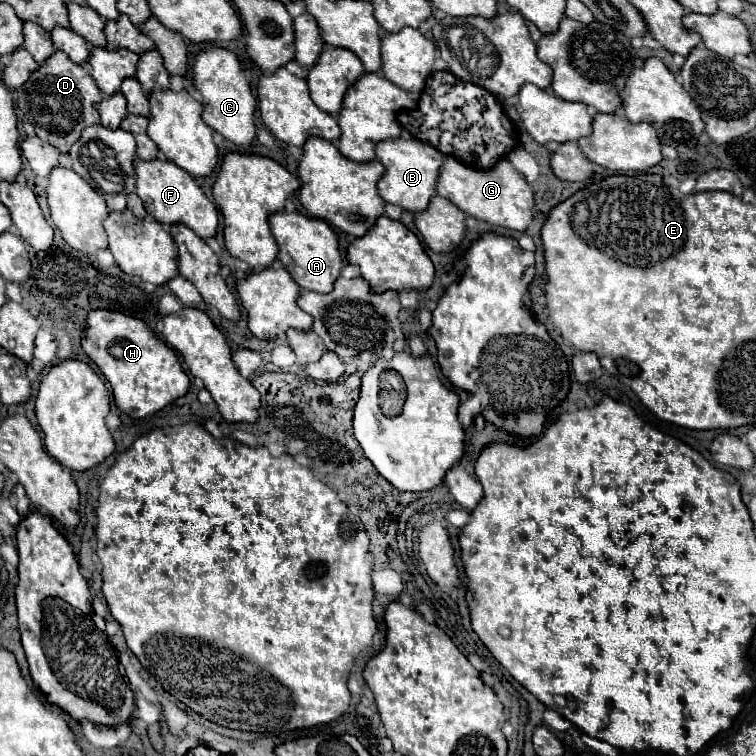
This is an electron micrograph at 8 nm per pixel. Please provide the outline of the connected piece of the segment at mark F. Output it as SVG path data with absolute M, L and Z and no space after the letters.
M135 158L135 174L137 174L137 196L143 200L147 212L161 224L185 224L197 236L209 238L217 232L219 214L215 204L203 194L203 190L195 184L193 176L181 170L177 164L165 158L155 160L137 160Z

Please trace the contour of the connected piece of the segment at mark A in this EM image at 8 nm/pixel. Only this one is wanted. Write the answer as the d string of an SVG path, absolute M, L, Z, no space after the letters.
M273 212L269 216L269 226L271 232L277 240L279 254L277 260L281 266L291 274L291 278L303 288L303 290L313 290L327 294L333 290L333 282L339 278L339 272L343 268L343 258L339 252L339 242L331 226L323 220L307 218L301 212Z

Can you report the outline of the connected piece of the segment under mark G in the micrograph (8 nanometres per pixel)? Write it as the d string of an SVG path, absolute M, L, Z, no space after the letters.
M445 156L443 172L439 172L439 184L435 184L435 190L439 196L451 200L465 214L471 214L477 220L507 226L513 230L525 230L535 212L531 186L505 158L501 158L489 170L477 170L477 168L465 166L453 156Z

